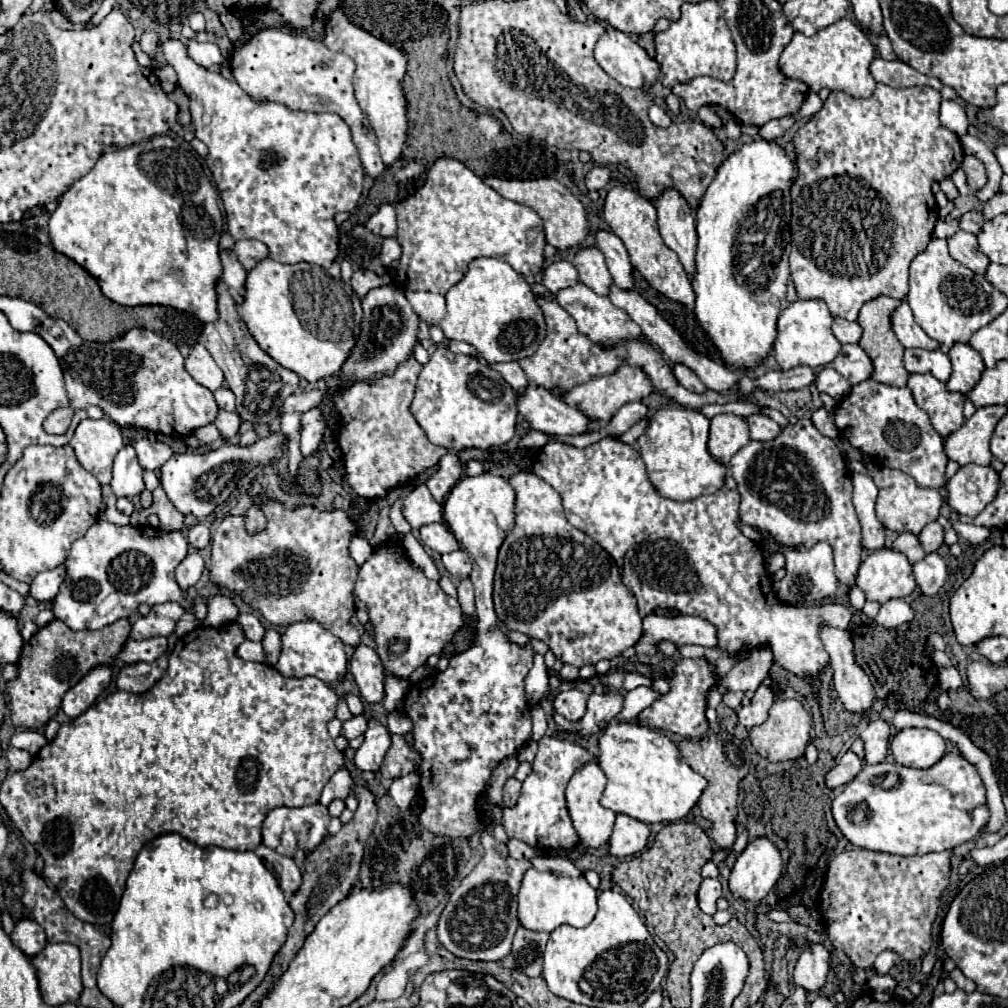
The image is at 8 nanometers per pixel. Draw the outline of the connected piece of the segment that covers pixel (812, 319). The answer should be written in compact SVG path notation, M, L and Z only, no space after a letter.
M795 300L779 314L779 336L775 340L775 360L781 370L797 366L819 368L833 362L841 350L841 342L831 332L833 316L823 300Z

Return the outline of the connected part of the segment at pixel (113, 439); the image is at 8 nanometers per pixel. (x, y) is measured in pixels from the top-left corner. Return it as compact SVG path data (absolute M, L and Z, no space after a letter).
M109 418L81 420L71 438L71 446L79 464L91 472L101 484L111 482L111 464L125 446L123 434Z

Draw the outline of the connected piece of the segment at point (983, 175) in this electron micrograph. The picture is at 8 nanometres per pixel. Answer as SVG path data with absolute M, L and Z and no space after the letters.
M965 156L963 164L961 164L963 172L967 174L967 184L973 192L981 190L985 184L987 184L987 172L985 172L985 166L981 160L977 160L975 156Z

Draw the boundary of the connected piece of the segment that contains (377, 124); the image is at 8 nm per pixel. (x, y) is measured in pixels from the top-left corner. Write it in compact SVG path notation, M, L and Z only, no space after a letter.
M339 8L331 14L331 18L325 26L323 44L327 48L331 48L335 52L343 52L355 60L355 64L357 64L357 72L353 78L355 98L369 122L369 128L377 136L377 146L379 146L383 162L387 166L391 166L401 156L401 150L403 150L403 144L407 138L407 116L405 116L407 108L405 108L405 96L403 96L403 84L401 84L405 70L407 70L405 54L399 48L353 26Z

